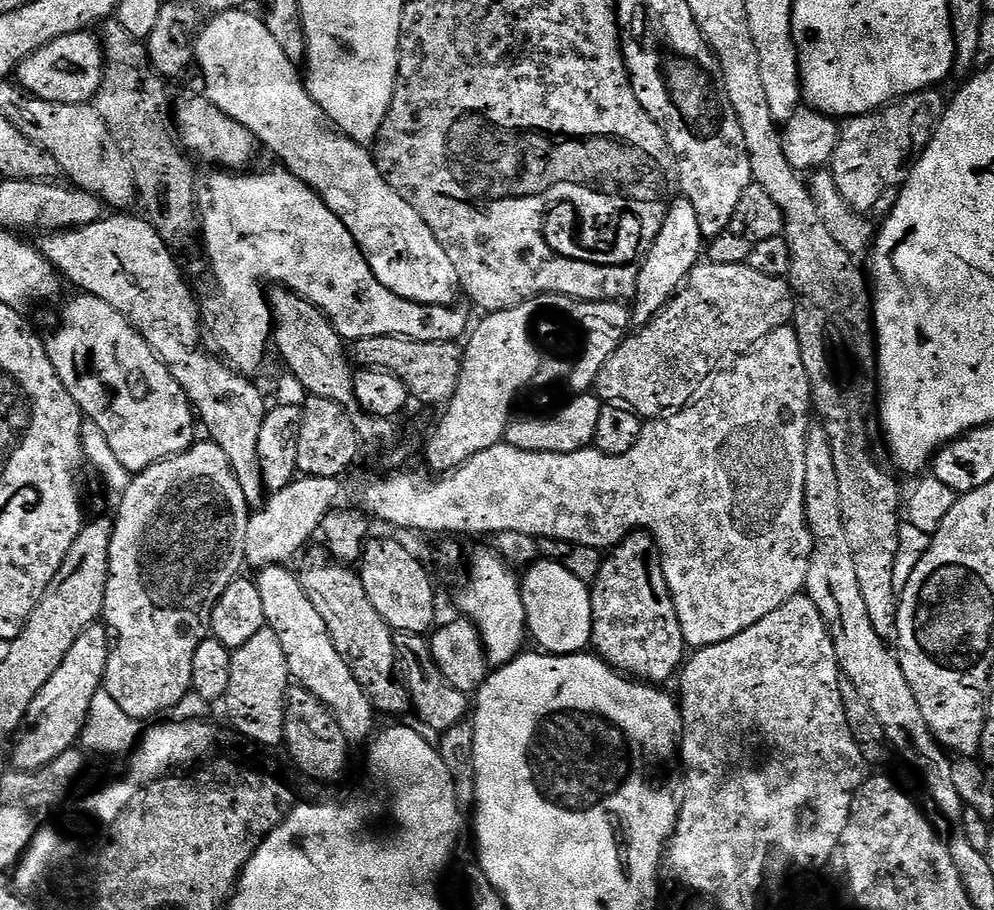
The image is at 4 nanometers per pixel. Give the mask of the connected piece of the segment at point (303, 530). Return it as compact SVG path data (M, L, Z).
M304 476L291 480L278 492L271 493L259 510L248 518L246 530L246 550L244 558L247 567L253 570L269 568L271 564L287 565L288 559L311 538L321 531L324 519L341 503L344 488L339 479Z

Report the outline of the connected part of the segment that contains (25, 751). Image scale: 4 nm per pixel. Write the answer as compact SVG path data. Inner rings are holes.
M94 623L78 634L78 642L74 642L70 654L62 658L62 666L54 670L50 682L38 690L34 702L30 702L30 710L26 710L26 718L14 737L16 749L10 752L10 764L15 771L33 772L54 762L58 754L66 754L66 750L77 747L84 735L90 706L104 683L109 647L110 637L103 623Z

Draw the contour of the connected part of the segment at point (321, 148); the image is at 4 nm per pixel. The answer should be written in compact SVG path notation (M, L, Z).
M247 9L224 11L211 17L197 33L193 55L204 80L205 99L218 106L224 114L234 118L250 130L252 136L277 156L289 172L306 182L326 202L327 208L342 222L355 244L362 250L379 284L403 300L415 304L446 305L451 307L461 289L460 279L450 258L446 257L441 243L422 216L382 178L373 153L337 130L325 112L317 106L307 90L307 85L296 70L297 65L279 49L278 42L266 29L263 19Z

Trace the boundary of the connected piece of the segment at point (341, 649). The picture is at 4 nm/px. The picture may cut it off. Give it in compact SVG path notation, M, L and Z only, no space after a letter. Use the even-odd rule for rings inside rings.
M327 555L316 556L302 572L302 583L306 590L306 598L314 602L314 610L322 614L322 622L326 622L326 630L334 642L334 650L342 654L342 662L350 666L350 674L358 678L358 686L370 698L373 709L377 713L385 712L388 716L400 716L413 707L414 701L405 685L396 676L396 644L394 633L382 614L374 610L374 602L366 594L366 586L362 586L359 571L351 567L333 562Z

